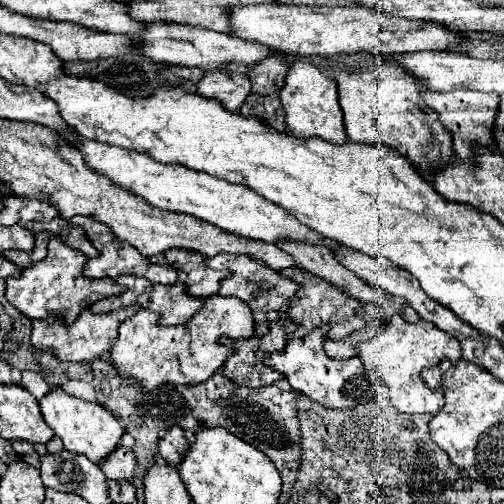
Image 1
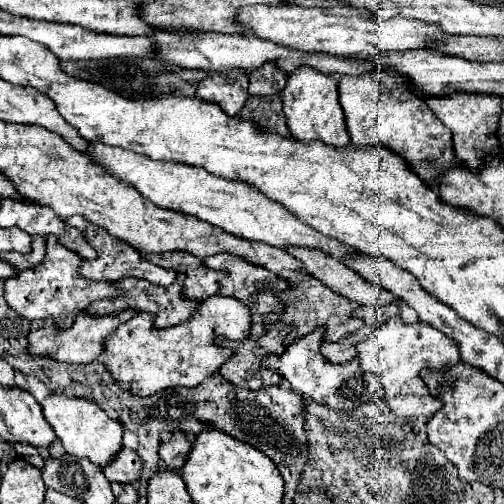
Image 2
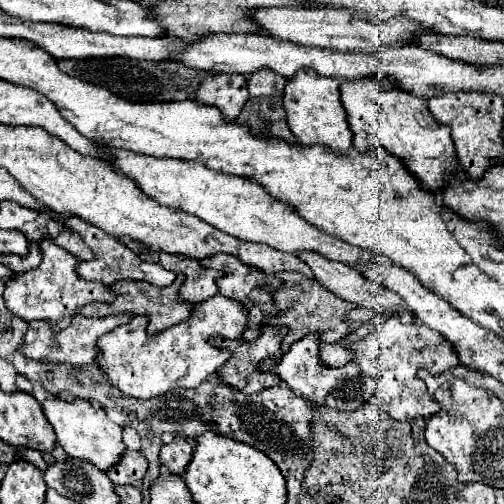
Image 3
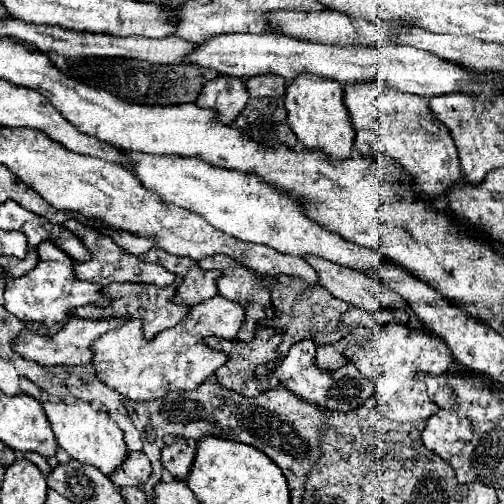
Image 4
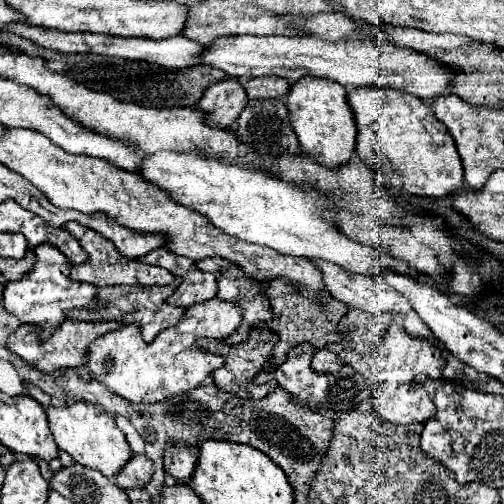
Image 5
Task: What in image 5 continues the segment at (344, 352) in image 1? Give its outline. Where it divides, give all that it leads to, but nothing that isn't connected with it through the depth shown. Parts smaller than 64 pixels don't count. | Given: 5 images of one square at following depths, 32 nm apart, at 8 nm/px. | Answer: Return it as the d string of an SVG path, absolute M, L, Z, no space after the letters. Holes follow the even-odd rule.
M324 348L324 350L316 352L314 358L312 358L312 370L318 372L318 374L338 372L338 368L342 368L342 364L340 364L334 348Z

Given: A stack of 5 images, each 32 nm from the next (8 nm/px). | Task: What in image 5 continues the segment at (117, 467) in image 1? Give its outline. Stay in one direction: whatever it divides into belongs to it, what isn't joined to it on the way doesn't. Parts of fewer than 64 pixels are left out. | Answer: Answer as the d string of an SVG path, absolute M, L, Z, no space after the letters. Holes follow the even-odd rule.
M134 454L132 460L124 466L124 472L120 472L120 476L116 476L116 484L124 490L130 490L130 488L144 488L150 478L154 474L154 464L142 456L142 454Z

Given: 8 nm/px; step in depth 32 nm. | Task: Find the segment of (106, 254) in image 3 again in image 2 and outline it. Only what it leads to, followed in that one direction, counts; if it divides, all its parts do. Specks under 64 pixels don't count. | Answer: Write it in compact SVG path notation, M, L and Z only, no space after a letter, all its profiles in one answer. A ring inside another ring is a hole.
M70 216L70 218L66 220L66 224L78 228L78 230L84 234L86 242L88 242L88 244L96 250L96 254L98 254L94 260L84 262L84 264L80 266L80 276L84 276L84 278L88 278L88 280L98 280L98 282L100 282L100 280L116 282L116 280L120 280L120 278L130 276L130 278L148 280L148 282L158 284L158 286L168 286L168 284L172 284L172 282L176 280L176 272L166 270L166 268L160 268L160 266L156 266L156 264L152 264L152 262L142 260L142 256L140 256L130 244L108 236L108 232L104 232L102 228L96 228L94 224L88 224L88 220L84 220L82 216Z

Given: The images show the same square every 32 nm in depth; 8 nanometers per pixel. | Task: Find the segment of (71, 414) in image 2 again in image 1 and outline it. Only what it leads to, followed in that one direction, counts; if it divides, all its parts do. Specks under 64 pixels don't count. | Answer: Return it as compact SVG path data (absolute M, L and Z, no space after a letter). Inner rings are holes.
M52 388L42 400L40 410L46 424L54 430L54 434L64 442L64 450L72 454L82 454L94 464L102 464L108 454L112 454L120 446L120 438L124 428L120 422L98 402L88 402L66 394L62 388Z

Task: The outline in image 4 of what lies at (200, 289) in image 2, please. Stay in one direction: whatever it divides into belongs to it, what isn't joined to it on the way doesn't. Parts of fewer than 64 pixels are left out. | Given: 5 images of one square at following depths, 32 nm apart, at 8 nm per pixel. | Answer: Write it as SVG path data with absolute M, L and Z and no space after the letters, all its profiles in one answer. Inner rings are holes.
M152 248L152 252L146 252L144 256L140 256L140 260L160 264L166 270L170 270L172 274L178 274L184 278L172 298L172 302L176 302L176 304L194 306L194 304L200 304L218 294L216 278L220 276L220 272L216 272L216 270L206 272L206 270L198 268L198 264L194 260L188 260L182 256L172 256L168 252L164 252L162 248Z

